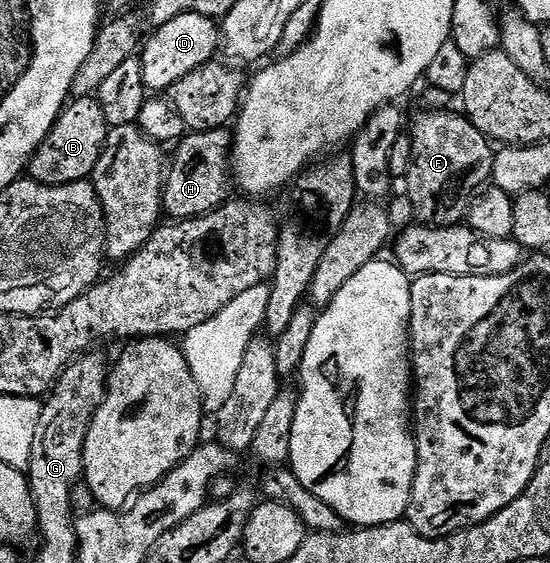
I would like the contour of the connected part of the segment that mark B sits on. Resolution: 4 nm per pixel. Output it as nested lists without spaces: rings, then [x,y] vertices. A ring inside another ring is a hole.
[[[77,97],[63,109],[53,130],[28,165],[29,177],[44,185],[66,185],[89,179],[106,144],[109,124],[97,97]]]

